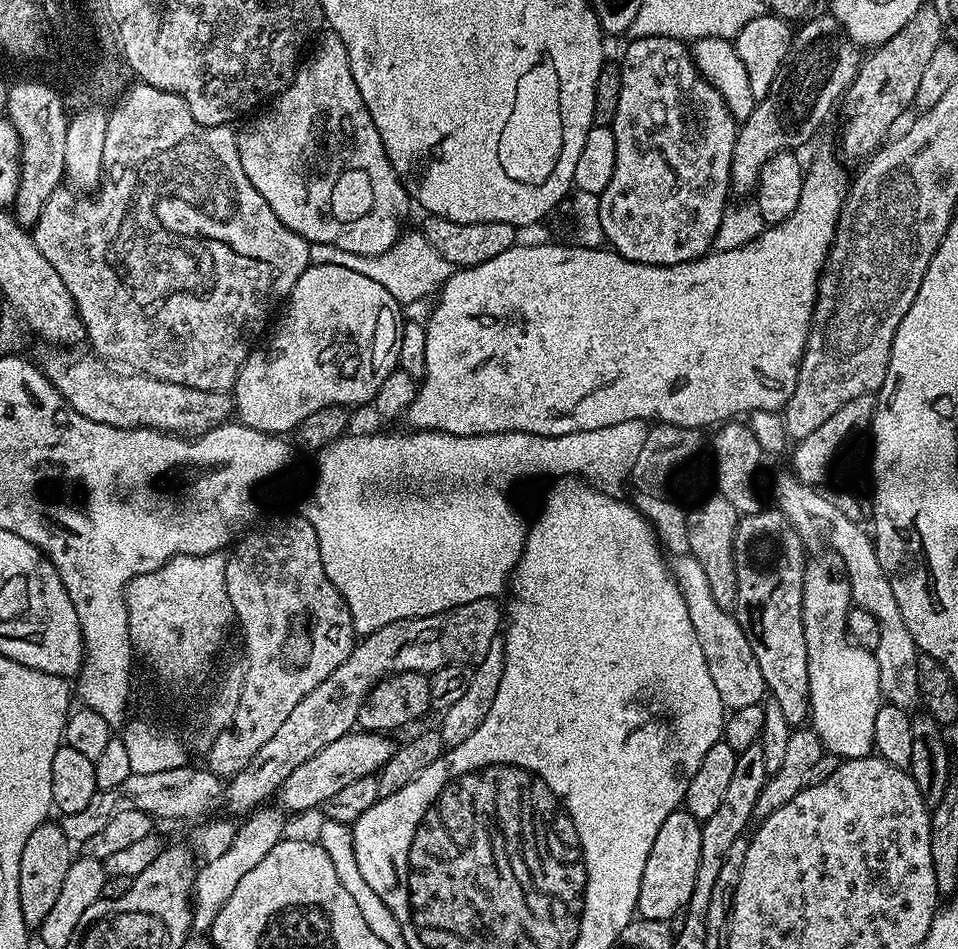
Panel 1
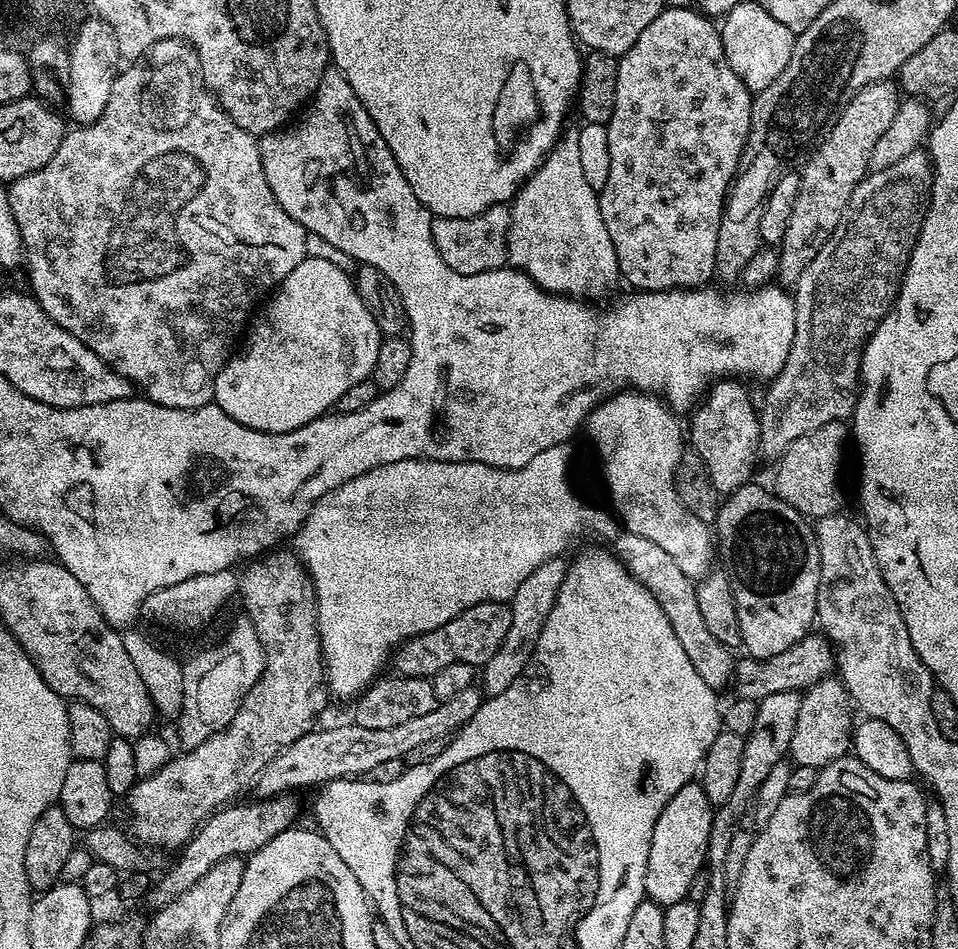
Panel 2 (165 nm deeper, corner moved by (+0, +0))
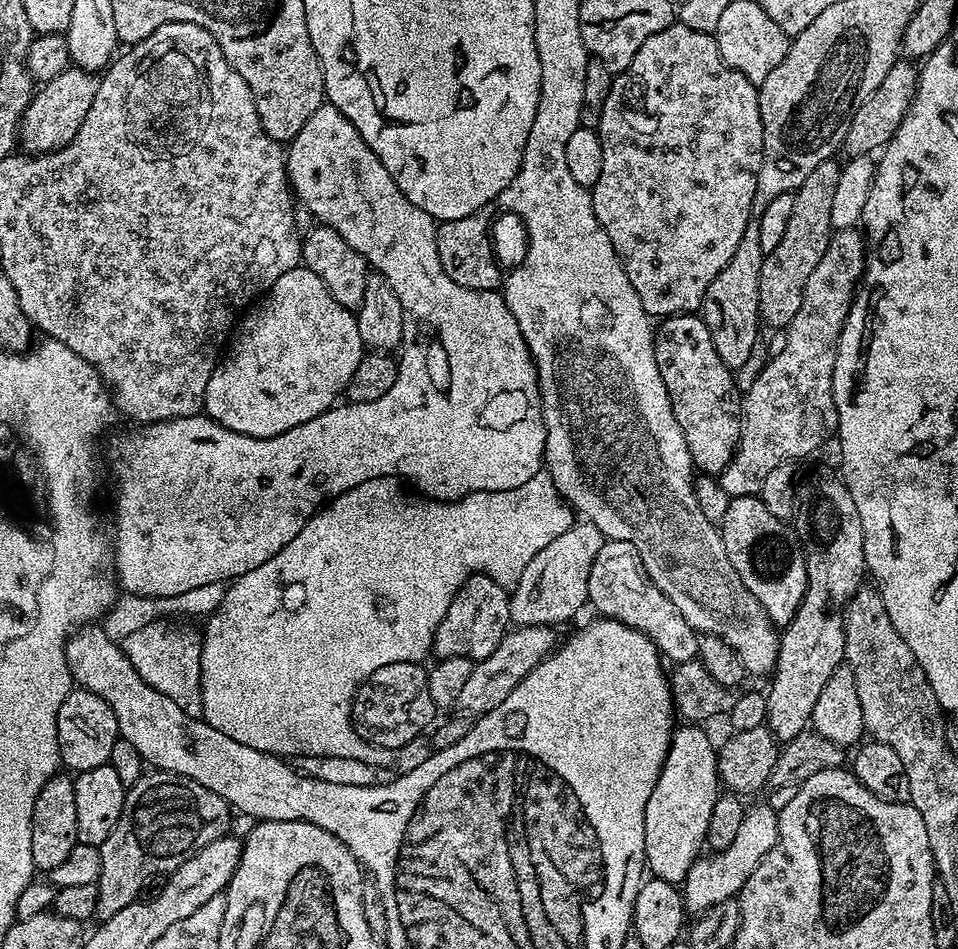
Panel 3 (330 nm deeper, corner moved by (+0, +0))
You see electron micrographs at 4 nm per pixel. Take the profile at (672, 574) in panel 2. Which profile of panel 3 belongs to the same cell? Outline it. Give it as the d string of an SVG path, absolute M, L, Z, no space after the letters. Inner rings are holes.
M608 540L594 558L589 574L589 605L597 608L601 617L618 620L645 632L661 657L672 659L673 665L690 662L700 654L700 636L696 629L678 614L678 606L658 590L658 586L644 572L638 550L630 542Z

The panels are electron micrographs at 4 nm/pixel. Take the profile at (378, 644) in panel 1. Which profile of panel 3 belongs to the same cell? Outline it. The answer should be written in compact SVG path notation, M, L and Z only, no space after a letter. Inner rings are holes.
M477 574L468 577L468 581L456 591L456 597L450 602L446 618L438 622L432 652L441 660L466 658L475 662L490 658L490 654L498 650L498 642L502 642L504 635L510 631L509 593L509 589L489 576Z

